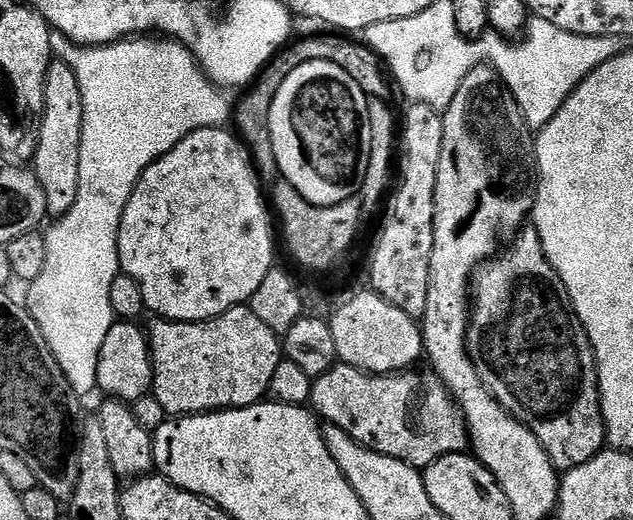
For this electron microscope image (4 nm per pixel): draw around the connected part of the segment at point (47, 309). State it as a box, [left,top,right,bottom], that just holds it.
[24,30,232,397]

